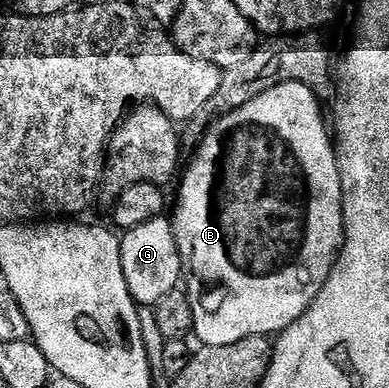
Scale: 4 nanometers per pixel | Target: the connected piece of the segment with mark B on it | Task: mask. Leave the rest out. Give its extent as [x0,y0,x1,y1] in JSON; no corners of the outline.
[172,85,346,347]

